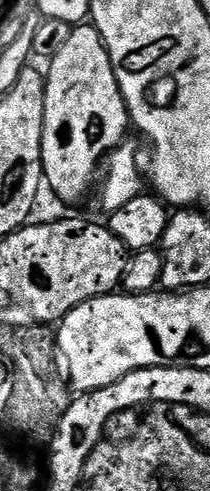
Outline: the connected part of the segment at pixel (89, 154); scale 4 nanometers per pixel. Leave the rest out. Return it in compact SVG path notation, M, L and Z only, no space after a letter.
M85 22L80 26L74 27L71 39L68 40L62 48L60 48L59 54L55 54L52 60L48 61L47 68L49 68L49 72L47 71L47 75L45 76L45 117L43 118L43 142L41 143L41 165L45 171L43 180L47 185L48 191L50 188L50 190L53 191L63 203L73 204L76 200L83 199L84 196L92 190L92 188L94 191L95 181L98 179L97 167L99 167L100 164L102 167L107 154L112 152L113 149L118 148L119 145L121 145L122 140L126 139L128 132L125 131L130 131L131 121L129 119L129 111L125 105L125 99L119 90L119 82L115 78L113 63L107 54L103 38L98 34L92 23Z

